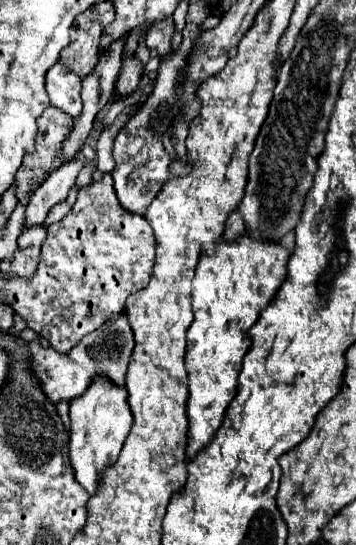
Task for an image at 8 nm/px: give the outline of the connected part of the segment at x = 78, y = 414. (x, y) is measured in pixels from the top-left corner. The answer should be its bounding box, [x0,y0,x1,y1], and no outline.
[70,378,132,496]

